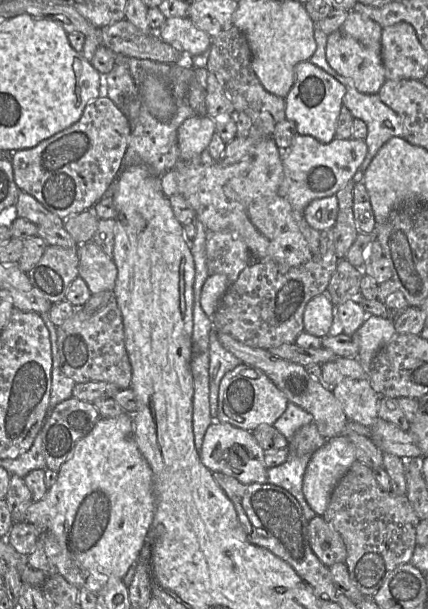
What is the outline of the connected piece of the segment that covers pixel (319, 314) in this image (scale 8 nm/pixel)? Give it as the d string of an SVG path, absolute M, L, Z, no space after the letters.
M326 293L312 298L303 314L304 331L316 337L329 335L333 322L333 303Z

